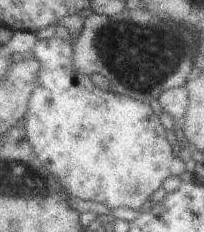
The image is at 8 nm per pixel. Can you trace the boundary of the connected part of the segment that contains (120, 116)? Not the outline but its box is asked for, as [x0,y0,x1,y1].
[21,36,184,209]

